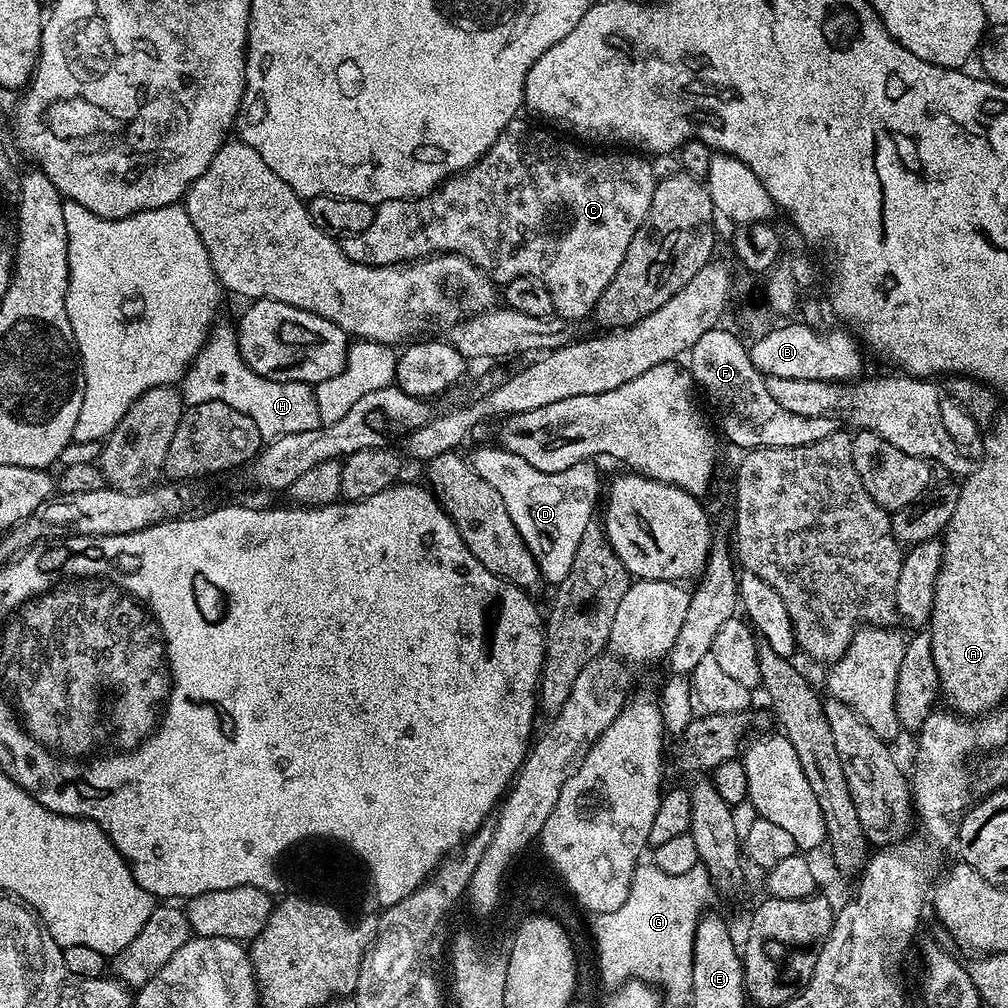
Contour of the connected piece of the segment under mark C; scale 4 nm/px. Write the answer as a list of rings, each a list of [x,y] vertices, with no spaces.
[[[517,118],[507,124],[477,164],[448,177],[427,196],[375,205],[374,222],[362,234],[343,237],[342,247],[359,264],[397,266],[437,254],[461,252],[493,282],[523,276],[540,281],[550,290],[555,315],[579,322],[593,311],[599,296],[618,272],[654,195],[658,179],[651,172],[651,163],[643,155],[628,155],[632,156],[587,152]]]

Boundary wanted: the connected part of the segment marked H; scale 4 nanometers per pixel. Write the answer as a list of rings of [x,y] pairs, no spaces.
[[[231,323],[219,324],[209,331],[208,339],[184,373],[182,395],[185,405],[215,400],[226,402],[226,406],[234,406],[234,410],[246,414],[246,418],[250,418],[250,422],[258,426],[258,434],[265,441],[321,427],[313,385],[300,381],[276,381],[273,377],[262,377],[255,373],[250,366],[246,366],[242,358],[235,327]]]

